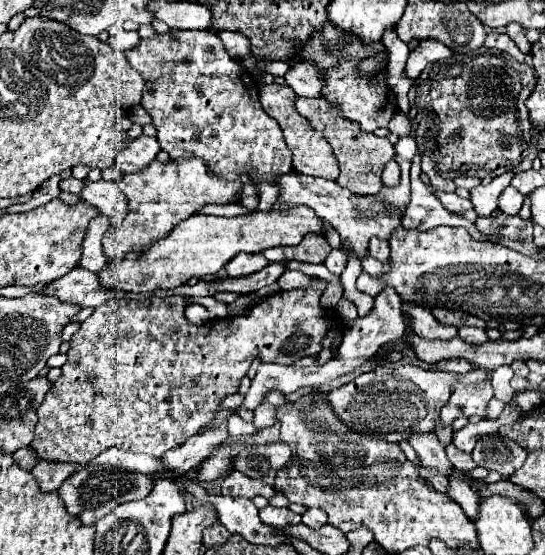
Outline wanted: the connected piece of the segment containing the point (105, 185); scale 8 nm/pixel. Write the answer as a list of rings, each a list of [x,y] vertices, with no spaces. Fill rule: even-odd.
[[[84,180],[80,200],[84,200],[88,206],[98,208],[102,214],[110,216],[110,226],[116,226],[126,216],[126,198],[118,190],[116,182]]]

